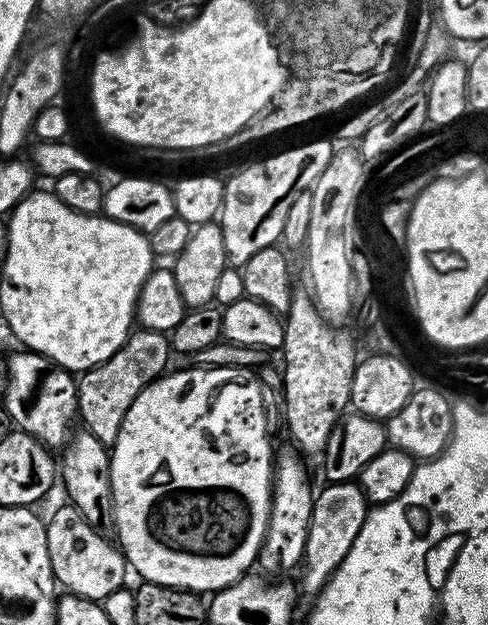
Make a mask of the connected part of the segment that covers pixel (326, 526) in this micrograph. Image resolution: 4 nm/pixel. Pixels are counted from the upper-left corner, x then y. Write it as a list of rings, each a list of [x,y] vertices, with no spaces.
[[[332,482],[313,501],[313,523],[319,528],[309,531],[304,557],[302,588],[310,596],[319,595],[344,557],[351,555],[354,539],[368,513],[368,502],[363,489],[354,482]]]

